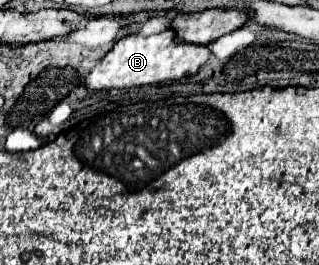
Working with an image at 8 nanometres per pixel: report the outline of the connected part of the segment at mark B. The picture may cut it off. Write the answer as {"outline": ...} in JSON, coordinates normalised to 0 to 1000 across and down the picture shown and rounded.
{"outline":[[[520,109],[495,132],[401,132],[376,147],[339,208],[288,260],[270,291],[270,336],[326,343],[326,336],[401,336],[445,321],[489,321],[508,306],[552,306],[589,283],[614,283],[621,260],[652,230],[658,192],[633,170],[558,162],[552,132]]]}

